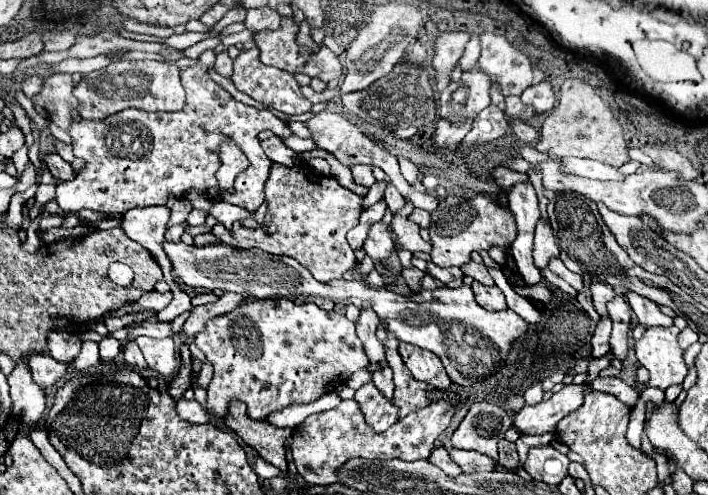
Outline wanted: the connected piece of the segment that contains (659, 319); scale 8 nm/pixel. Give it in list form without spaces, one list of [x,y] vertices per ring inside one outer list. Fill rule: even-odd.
[[[628,291],[626,297],[628,297],[628,301],[630,301],[630,305],[632,305],[632,311],[636,313],[640,325],[648,325],[648,327],[652,327],[652,325],[672,327],[672,325],[674,325],[672,317],[664,315],[654,301],[648,301],[648,299],[640,297],[638,293],[632,293],[632,291]]]

